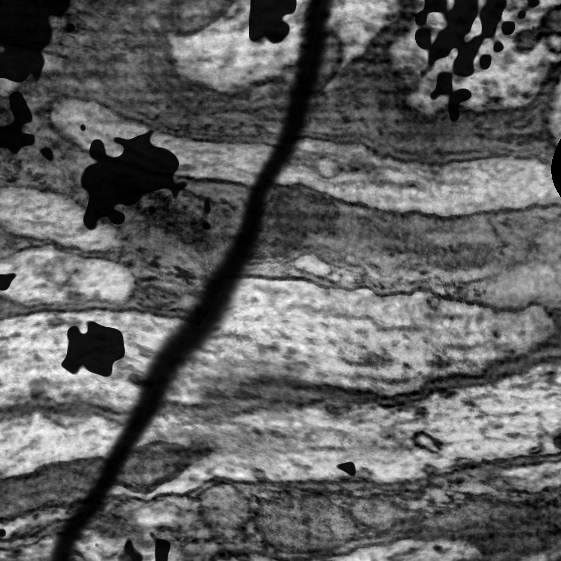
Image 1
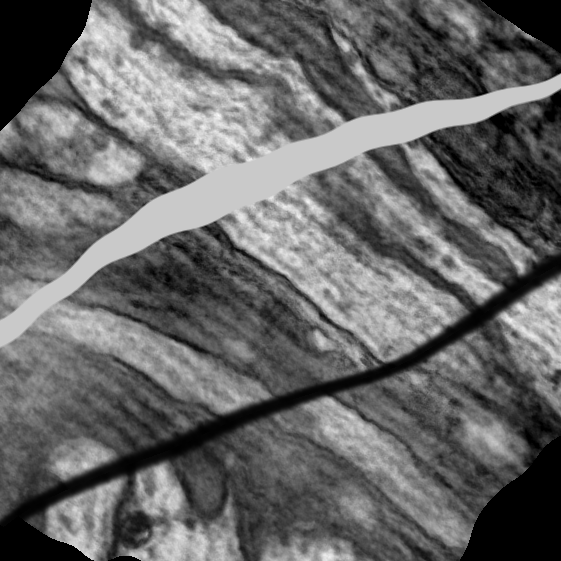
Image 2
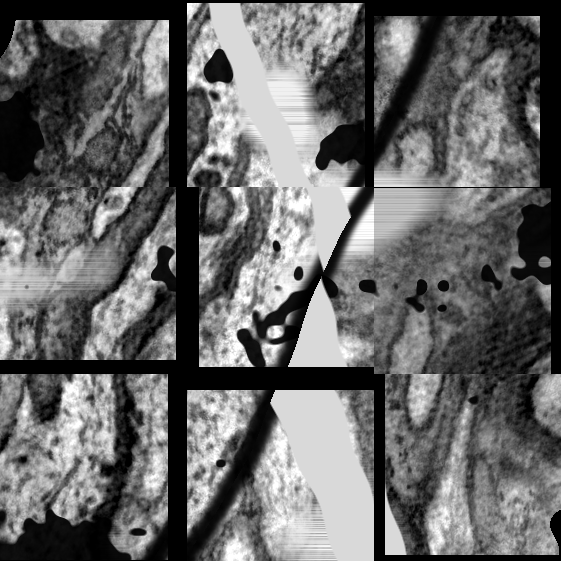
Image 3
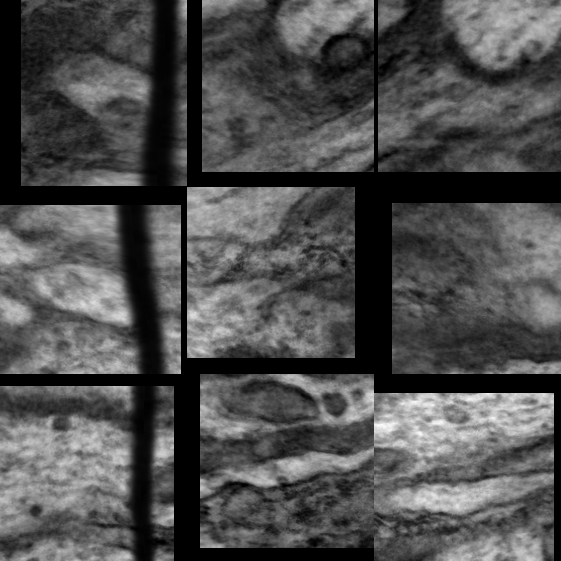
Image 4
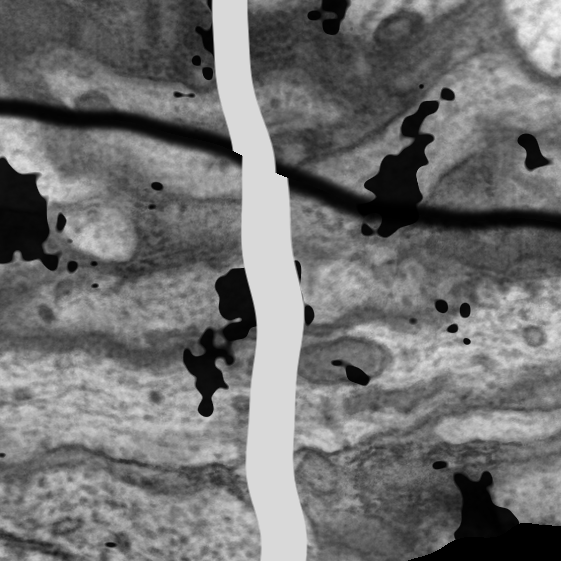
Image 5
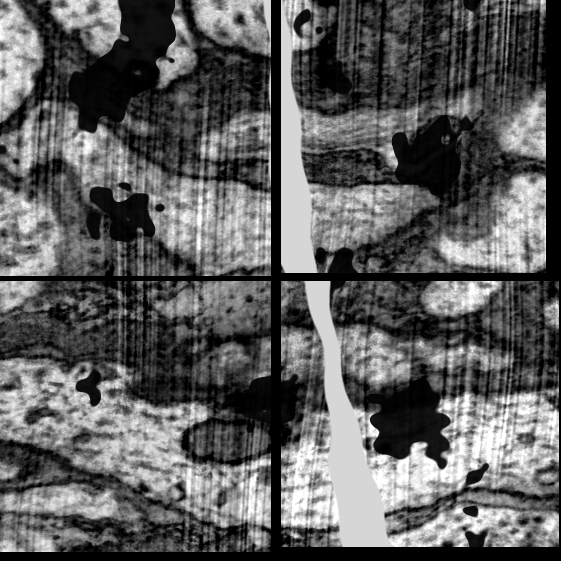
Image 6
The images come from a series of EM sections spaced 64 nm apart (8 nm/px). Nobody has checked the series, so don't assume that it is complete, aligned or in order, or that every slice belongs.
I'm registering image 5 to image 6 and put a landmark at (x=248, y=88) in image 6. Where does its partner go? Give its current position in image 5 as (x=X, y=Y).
(x=292, y=41)

